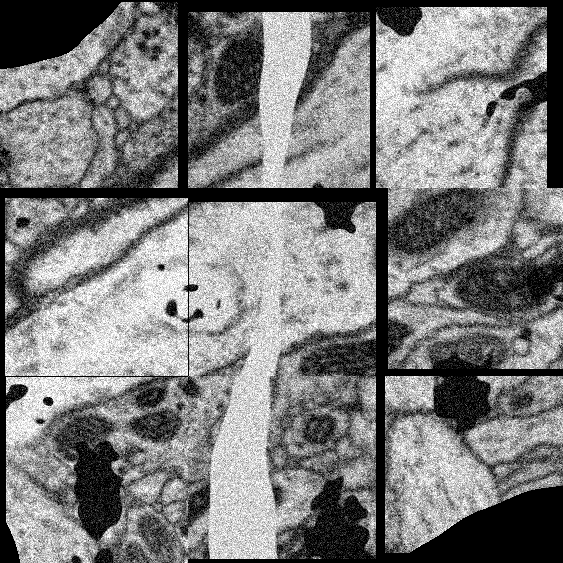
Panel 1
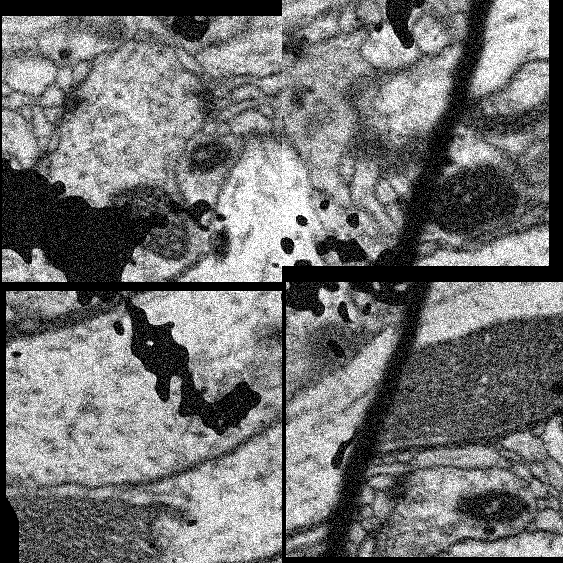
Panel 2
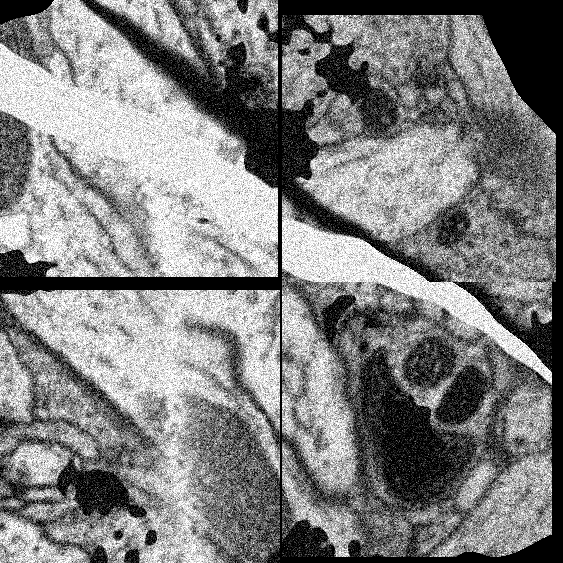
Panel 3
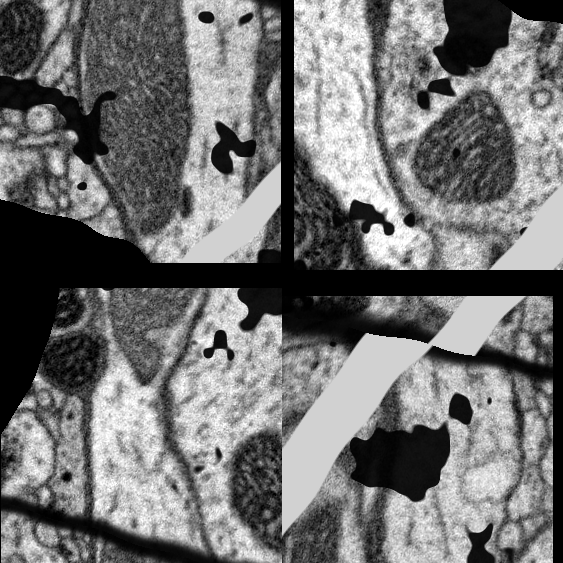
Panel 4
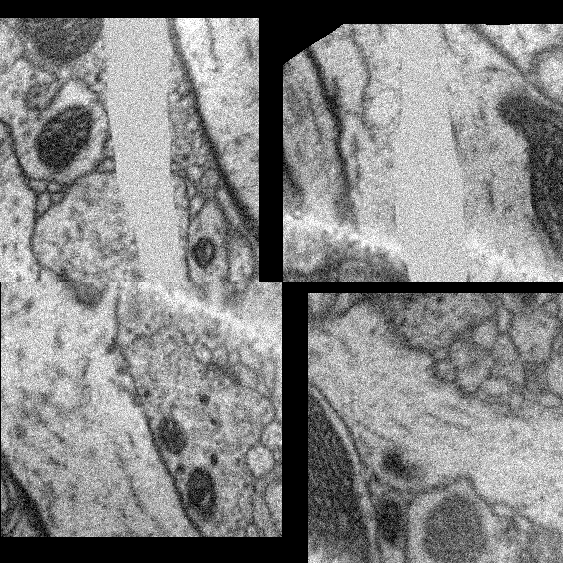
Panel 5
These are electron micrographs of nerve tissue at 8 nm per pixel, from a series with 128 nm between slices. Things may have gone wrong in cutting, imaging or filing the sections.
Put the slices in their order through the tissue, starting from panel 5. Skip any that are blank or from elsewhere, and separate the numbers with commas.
5, 1, 3, 2, 4

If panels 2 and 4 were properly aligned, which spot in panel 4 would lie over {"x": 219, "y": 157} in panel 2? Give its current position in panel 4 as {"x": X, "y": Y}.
{"x": 481, "y": 248}

